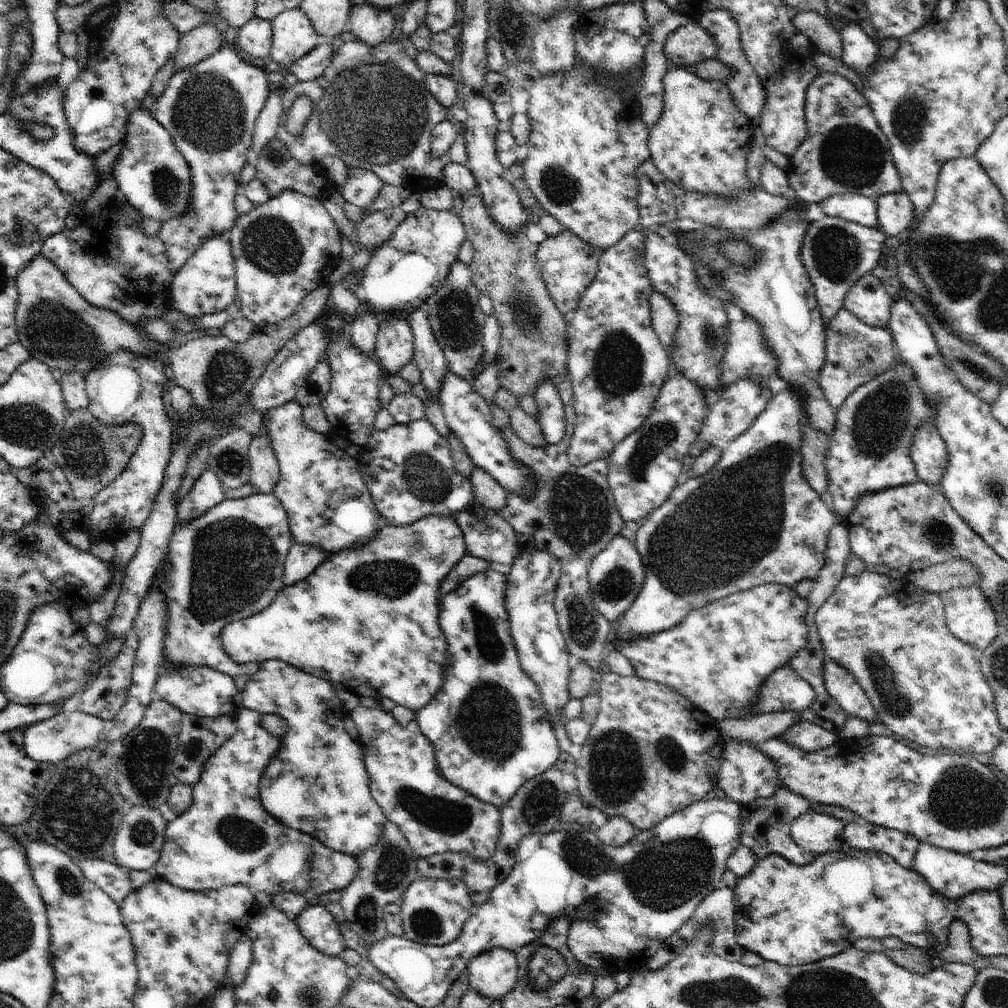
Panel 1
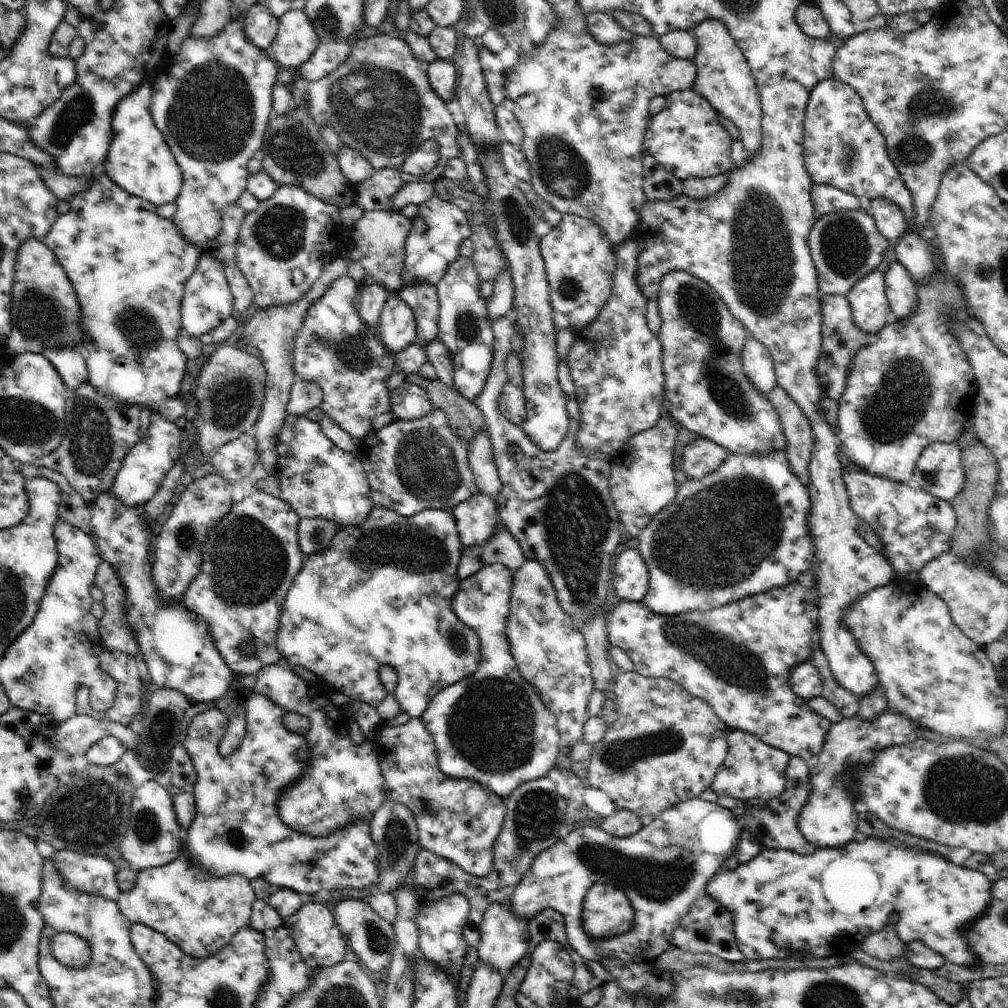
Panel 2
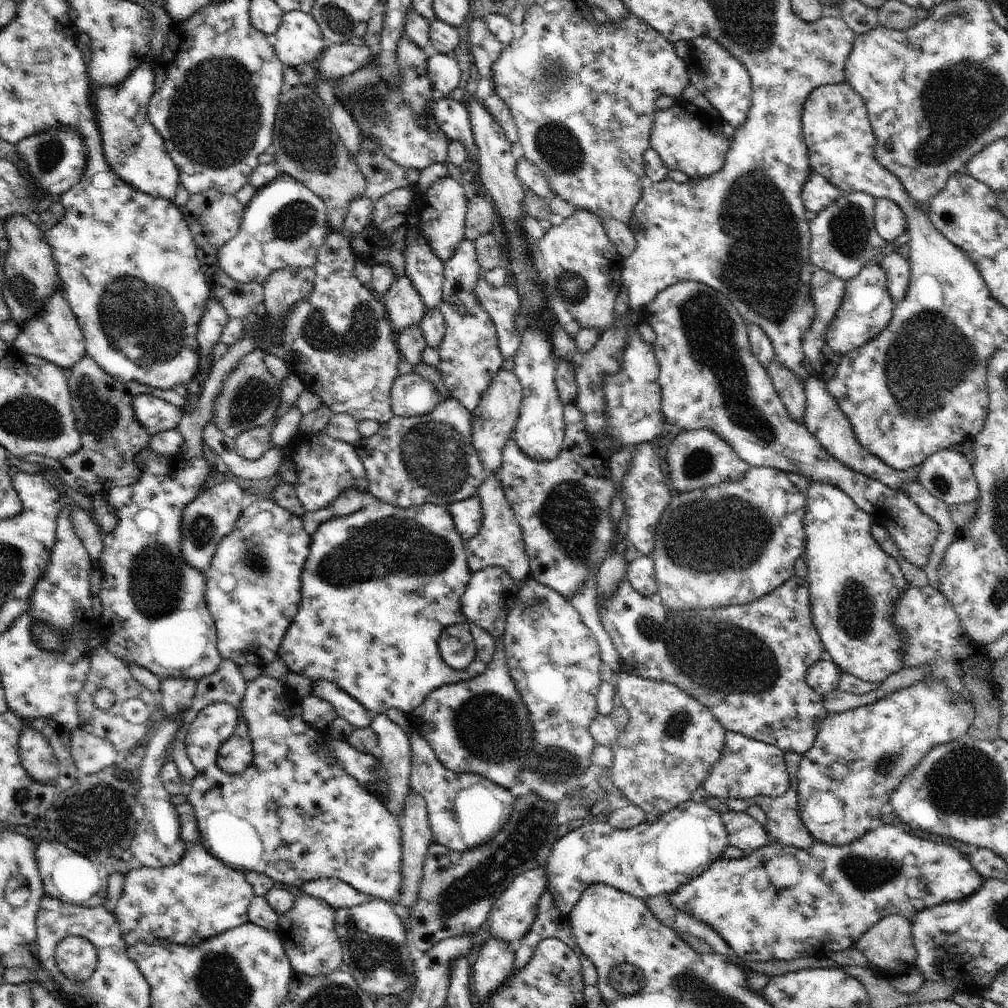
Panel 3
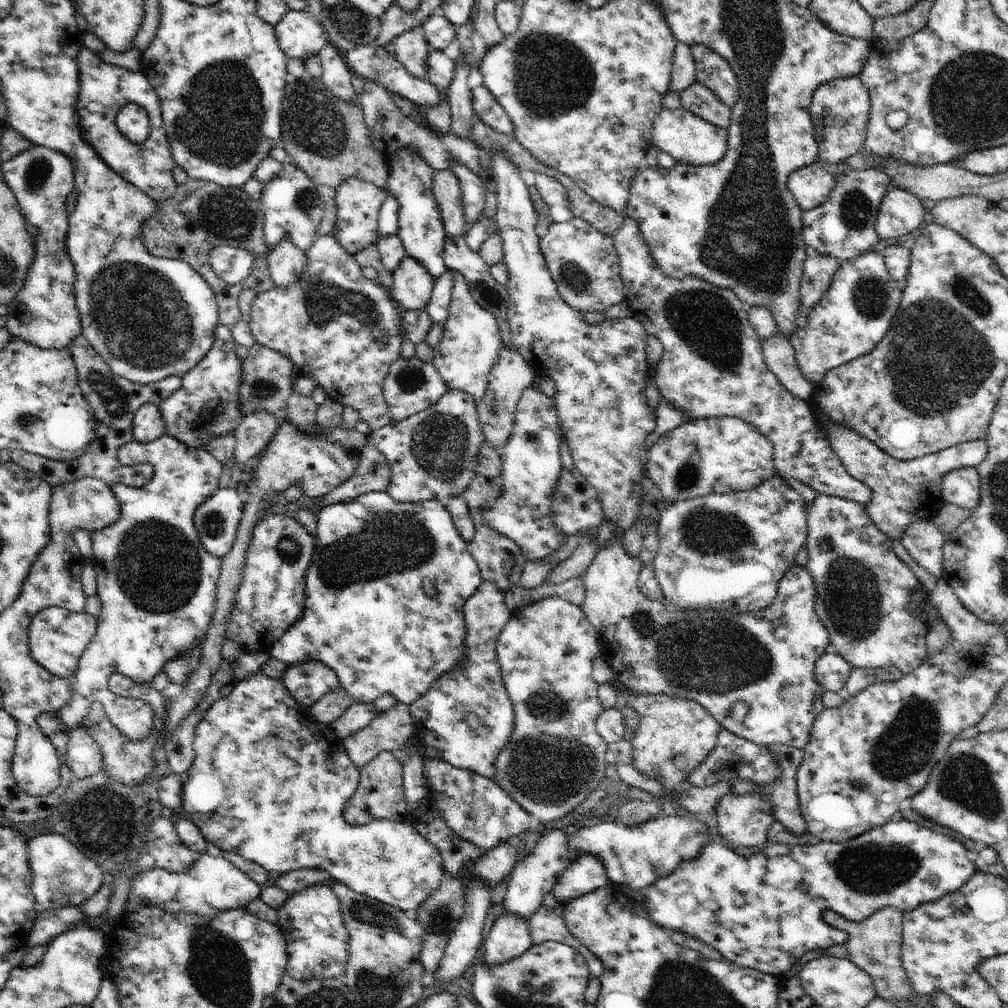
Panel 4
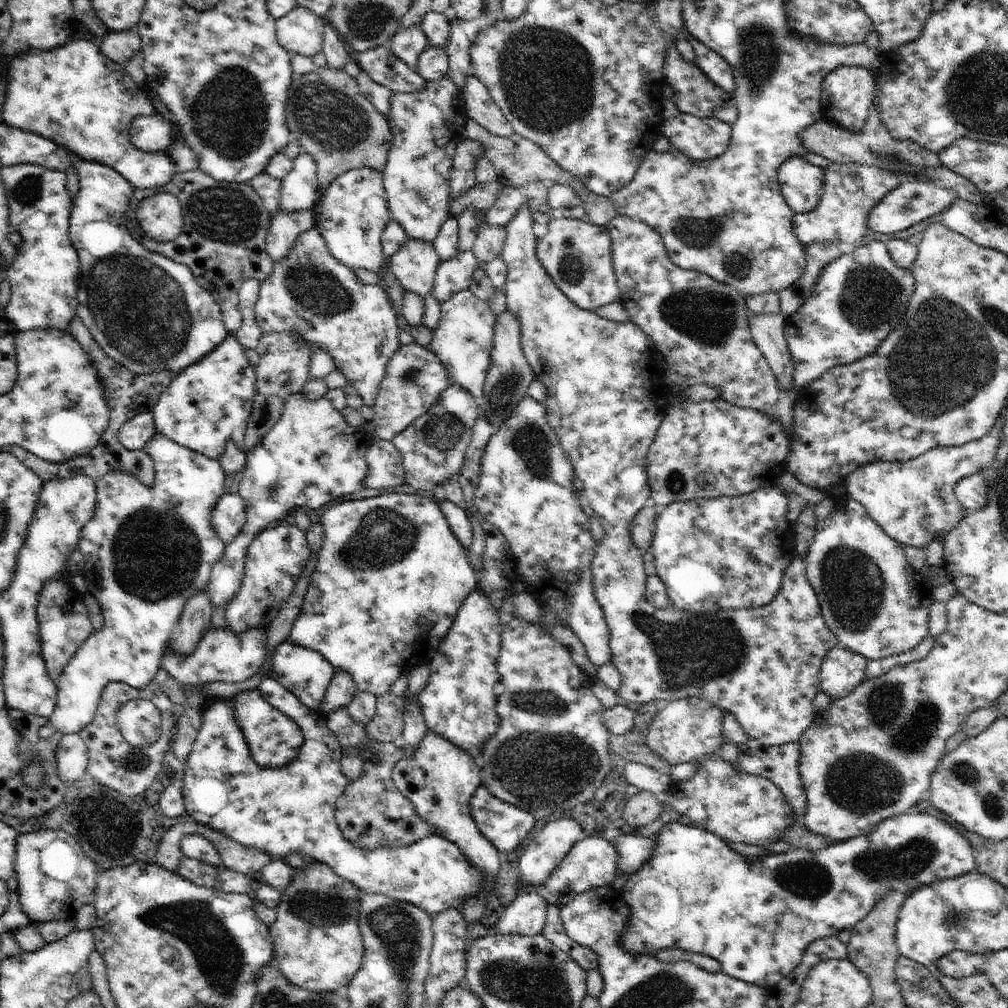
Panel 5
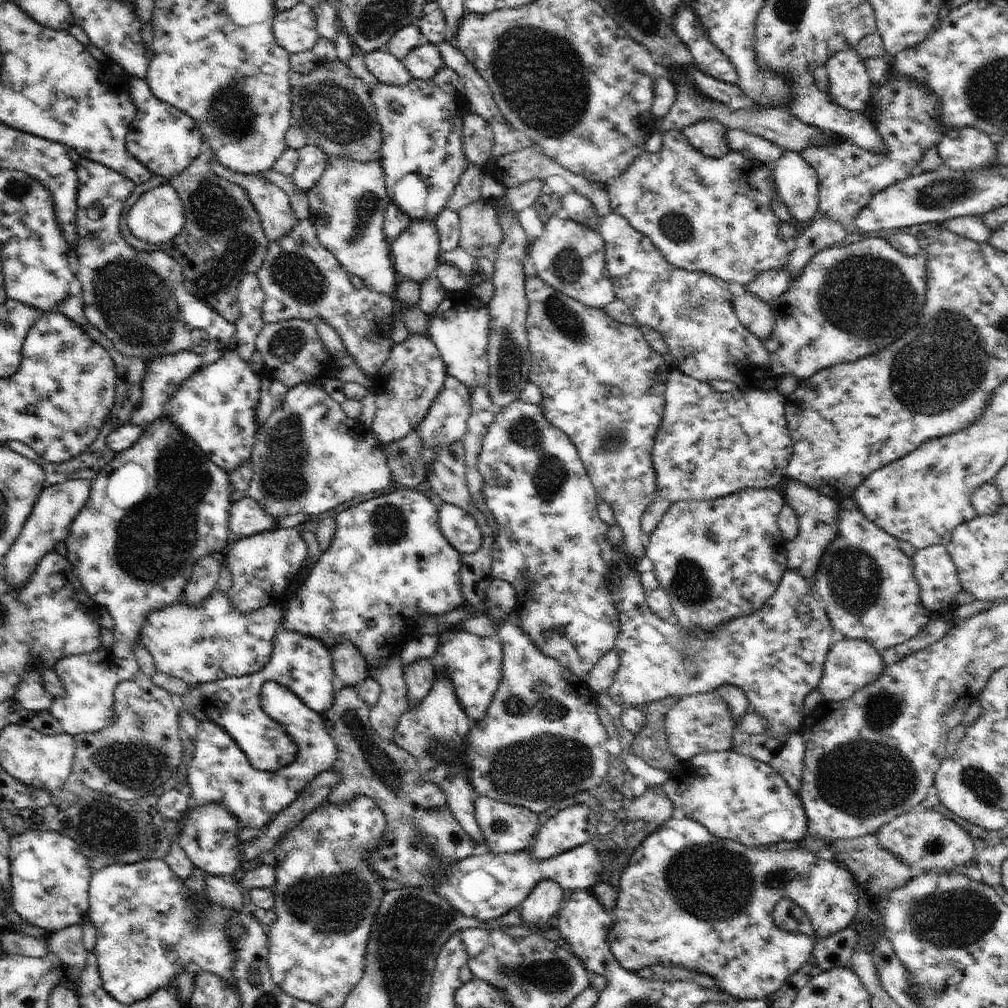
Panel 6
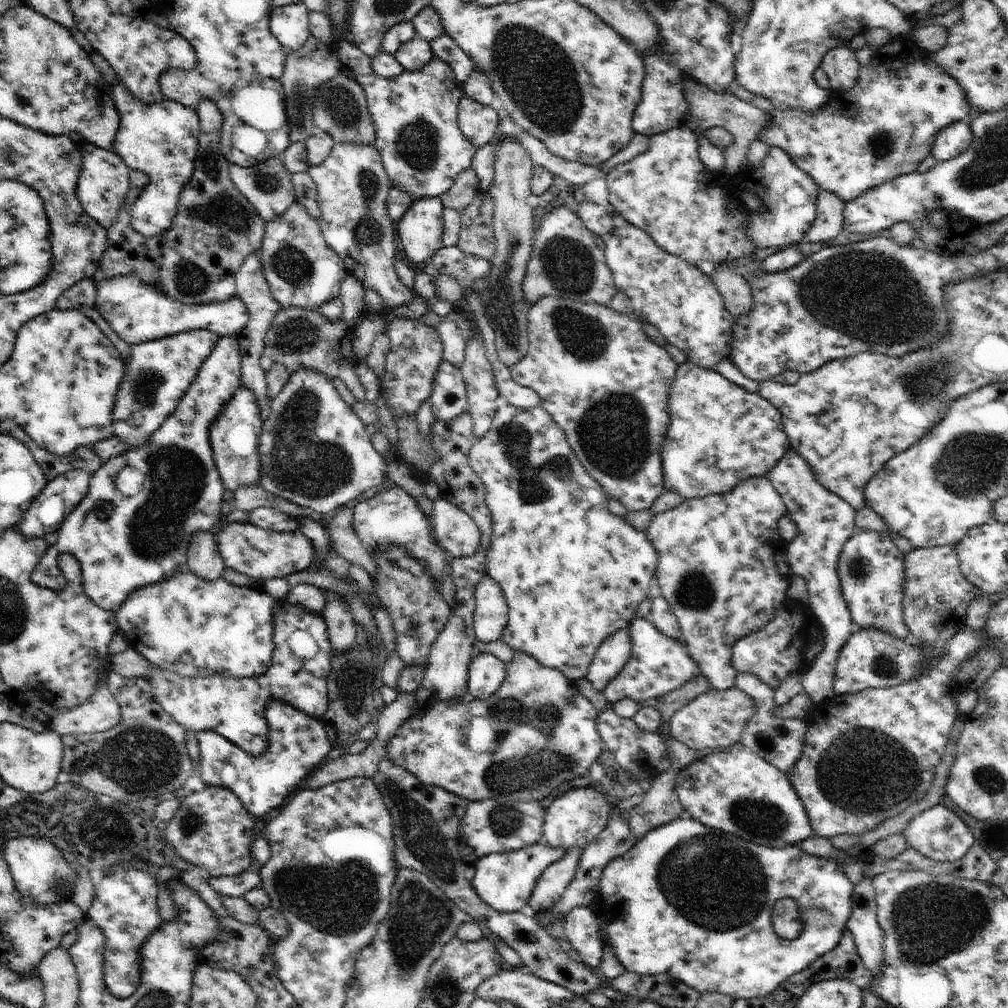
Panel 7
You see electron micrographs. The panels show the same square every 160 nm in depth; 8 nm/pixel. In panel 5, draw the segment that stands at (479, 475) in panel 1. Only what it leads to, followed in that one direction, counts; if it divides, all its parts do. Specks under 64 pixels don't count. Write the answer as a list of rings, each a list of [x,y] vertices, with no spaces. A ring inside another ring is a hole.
[[[506,309],[496,319],[491,363],[483,386],[486,403],[479,409],[479,414],[484,415],[484,418],[490,419],[494,426],[500,428],[506,417],[527,396],[528,387],[536,380],[537,374],[532,370],[522,348],[519,318]]]

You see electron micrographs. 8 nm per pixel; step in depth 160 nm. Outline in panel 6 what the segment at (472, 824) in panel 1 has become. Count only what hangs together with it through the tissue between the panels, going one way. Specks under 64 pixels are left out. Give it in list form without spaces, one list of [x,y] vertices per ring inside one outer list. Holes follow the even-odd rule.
[[[478,797],[474,801],[475,819],[480,827],[486,851],[494,854],[517,853],[528,849],[537,834],[538,813],[529,808],[511,805],[488,797]]]

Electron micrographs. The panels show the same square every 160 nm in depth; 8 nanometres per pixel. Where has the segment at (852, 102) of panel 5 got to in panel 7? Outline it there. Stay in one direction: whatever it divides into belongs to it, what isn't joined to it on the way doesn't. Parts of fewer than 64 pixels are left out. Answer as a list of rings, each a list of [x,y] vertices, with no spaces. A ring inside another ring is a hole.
[[[846,45],[830,49],[822,58],[819,68],[827,74],[830,89],[845,91],[856,83],[861,66]]]

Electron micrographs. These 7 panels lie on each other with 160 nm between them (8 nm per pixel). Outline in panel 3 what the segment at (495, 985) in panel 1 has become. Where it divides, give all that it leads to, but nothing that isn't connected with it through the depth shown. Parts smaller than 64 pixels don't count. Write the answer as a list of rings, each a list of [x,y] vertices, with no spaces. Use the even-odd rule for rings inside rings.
[[[540,865],[524,871],[508,885],[508,888],[498,897],[489,912],[489,929],[492,937],[504,939],[511,946],[520,944],[521,938],[529,931],[530,925],[536,920],[540,897],[547,889],[547,868]]]

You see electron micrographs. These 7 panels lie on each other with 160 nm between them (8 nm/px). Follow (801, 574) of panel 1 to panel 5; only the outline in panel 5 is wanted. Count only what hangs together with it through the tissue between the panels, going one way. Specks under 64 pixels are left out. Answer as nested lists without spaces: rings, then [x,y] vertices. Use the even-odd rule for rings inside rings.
[[[778,486],[760,487],[737,497],[676,501],[665,506],[655,520],[651,548],[658,578],[666,585],[672,604],[693,613],[715,613],[728,609],[760,608],[781,587],[786,567],[797,556],[795,524],[787,518],[789,498]]]

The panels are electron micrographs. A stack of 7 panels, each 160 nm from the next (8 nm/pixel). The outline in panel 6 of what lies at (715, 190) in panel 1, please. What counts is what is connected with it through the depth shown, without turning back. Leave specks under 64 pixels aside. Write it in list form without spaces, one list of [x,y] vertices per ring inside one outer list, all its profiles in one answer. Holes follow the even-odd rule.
[[[701,120],[685,128],[682,134],[704,156],[719,159],[729,152],[724,139],[727,130],[717,120]]]

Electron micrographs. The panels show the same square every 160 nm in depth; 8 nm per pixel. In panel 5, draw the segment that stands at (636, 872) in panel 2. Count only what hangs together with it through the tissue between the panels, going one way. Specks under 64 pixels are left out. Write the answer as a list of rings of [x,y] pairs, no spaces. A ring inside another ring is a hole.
[[[621,835],[618,837],[615,849],[618,853],[618,868],[627,878],[643,867],[655,851],[654,839],[635,835]]]

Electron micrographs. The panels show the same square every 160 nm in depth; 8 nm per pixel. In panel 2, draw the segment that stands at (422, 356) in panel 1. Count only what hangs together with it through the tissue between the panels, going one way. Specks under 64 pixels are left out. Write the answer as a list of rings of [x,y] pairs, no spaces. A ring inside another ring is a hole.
[[[406,284],[398,296],[410,306],[414,314],[418,342],[424,346],[436,340],[439,334],[439,304],[435,286]]]

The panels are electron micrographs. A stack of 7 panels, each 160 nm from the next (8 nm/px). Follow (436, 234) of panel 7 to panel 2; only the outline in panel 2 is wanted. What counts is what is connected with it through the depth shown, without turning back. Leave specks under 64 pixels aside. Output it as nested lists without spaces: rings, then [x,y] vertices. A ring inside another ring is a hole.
[[[391,293],[384,304],[378,336],[386,346],[386,352],[398,354],[410,344],[418,342],[416,322],[410,306],[398,294]]]

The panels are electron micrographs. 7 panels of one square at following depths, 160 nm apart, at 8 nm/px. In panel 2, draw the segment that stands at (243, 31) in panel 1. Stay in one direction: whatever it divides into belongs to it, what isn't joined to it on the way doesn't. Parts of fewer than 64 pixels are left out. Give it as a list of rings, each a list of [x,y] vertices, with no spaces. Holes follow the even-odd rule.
[[[254,4],[244,15],[244,34],[256,48],[268,50],[278,31],[278,18],[268,12],[266,6]]]

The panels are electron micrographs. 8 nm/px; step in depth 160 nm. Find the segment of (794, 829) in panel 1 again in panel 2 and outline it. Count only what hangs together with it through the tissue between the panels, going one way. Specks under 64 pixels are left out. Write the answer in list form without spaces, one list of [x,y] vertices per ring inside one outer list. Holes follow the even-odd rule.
[[[884,710],[880,716],[866,722],[866,720],[860,720],[858,716],[852,716],[848,720],[842,720],[838,723],[832,723],[828,736],[826,736],[826,744],[822,748],[821,754],[810,763],[810,784],[812,784],[812,792],[810,792],[810,800],[808,804],[802,808],[800,815],[798,816],[798,830],[800,834],[808,843],[814,844],[814,848],[843,848],[846,844],[853,841],[854,834],[858,828],[858,814],[854,810],[854,804],[858,802],[858,792],[846,792],[844,784],[842,784],[842,772],[846,768],[850,768],[850,764],[870,764],[870,760],[880,752],[880,750],[886,750],[894,744],[910,744],[914,740],[919,740],[918,730],[921,728],[918,724],[914,724],[914,720],[906,718],[906,716],[900,716],[900,712],[890,712],[890,710]]]

